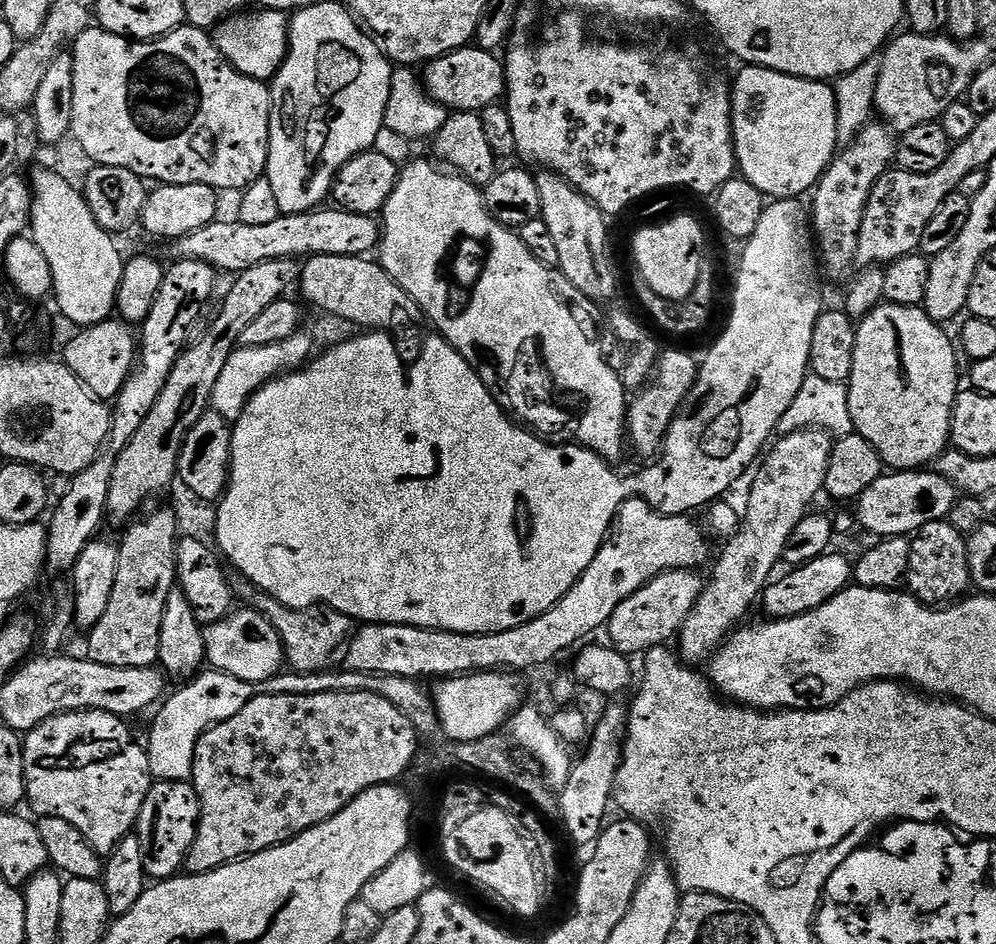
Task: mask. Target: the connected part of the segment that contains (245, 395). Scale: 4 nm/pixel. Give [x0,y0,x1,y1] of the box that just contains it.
[211,330,316,422]

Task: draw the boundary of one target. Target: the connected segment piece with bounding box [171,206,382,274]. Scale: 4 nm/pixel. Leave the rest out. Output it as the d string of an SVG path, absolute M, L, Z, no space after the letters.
M321 206L311 212L286 213L263 226L213 222L175 240L171 245L171 255L177 260L206 262L221 273L239 274L267 260L291 260L322 254L362 256L379 245L382 228L376 216L329 208Z

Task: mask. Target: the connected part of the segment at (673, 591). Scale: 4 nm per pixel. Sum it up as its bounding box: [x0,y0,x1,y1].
[606,568,706,654]

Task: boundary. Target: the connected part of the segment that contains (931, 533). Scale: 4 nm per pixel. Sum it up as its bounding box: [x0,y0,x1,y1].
[906,520,972,606]

